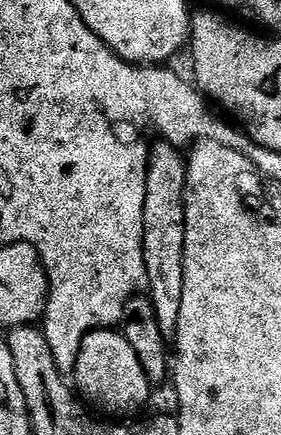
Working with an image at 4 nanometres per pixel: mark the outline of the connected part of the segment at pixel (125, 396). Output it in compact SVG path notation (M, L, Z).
M97 330L90 333L82 342L74 379L79 395L97 413L105 412L100 413L105 417L136 418L148 404L150 381L142 370L142 364L138 362L138 354L134 354L134 346L130 346L130 342L126 342L126 338L119 331Z

